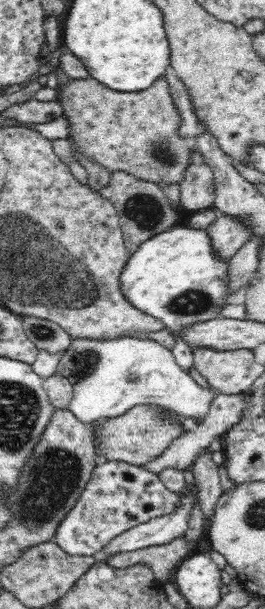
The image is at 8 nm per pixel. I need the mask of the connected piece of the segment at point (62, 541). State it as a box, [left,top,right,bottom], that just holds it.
[52,461,179,556]

